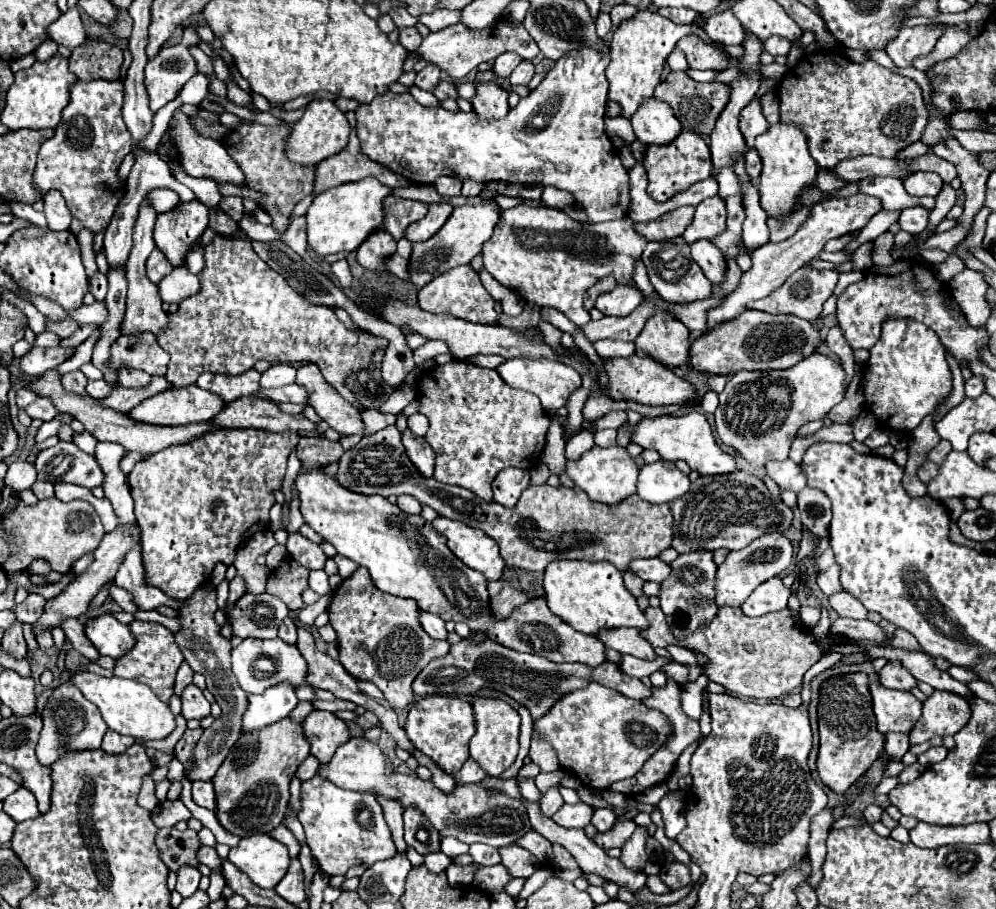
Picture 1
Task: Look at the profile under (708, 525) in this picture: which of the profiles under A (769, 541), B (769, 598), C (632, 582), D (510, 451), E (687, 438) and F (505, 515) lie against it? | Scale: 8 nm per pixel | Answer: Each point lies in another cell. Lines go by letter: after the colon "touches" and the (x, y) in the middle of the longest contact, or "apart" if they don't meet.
A: touches (756, 538)
B: apart
C: apart
D: apart
E: touches (719, 474)
F: touches (672, 524)

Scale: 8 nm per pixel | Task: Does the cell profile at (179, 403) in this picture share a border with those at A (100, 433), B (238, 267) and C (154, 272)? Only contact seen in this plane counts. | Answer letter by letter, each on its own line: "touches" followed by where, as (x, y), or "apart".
A: touches (166, 425)
B: touches (184, 386)
C: apart

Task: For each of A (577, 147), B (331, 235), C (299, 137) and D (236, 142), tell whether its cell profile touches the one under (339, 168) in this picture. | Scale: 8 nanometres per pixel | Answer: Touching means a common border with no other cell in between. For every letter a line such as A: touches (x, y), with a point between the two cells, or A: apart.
A: touches (378, 162)
B: touches (355, 181)
C: touches (340, 150)
D: touches (314, 179)

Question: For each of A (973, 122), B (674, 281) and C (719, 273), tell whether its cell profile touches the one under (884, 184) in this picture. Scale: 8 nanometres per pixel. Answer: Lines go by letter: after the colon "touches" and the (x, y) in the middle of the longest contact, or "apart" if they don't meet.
A: apart
B: apart
C: apart

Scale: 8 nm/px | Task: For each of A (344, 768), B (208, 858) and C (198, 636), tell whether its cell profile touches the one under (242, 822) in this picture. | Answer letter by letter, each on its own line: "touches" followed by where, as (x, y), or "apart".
A: apart
B: apart
C: touches (226, 756)

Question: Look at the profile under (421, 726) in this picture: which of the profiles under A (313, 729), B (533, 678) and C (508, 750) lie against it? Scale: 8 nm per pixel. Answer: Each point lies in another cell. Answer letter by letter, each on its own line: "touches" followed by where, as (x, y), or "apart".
A: apart
B: touches (434, 694)
C: touches (475, 729)

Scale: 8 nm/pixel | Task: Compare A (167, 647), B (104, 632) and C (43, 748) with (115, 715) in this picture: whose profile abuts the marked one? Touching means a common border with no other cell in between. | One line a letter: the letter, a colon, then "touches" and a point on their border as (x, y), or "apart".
A: touches (143, 684)
B: apart
C: touches (91, 702)

